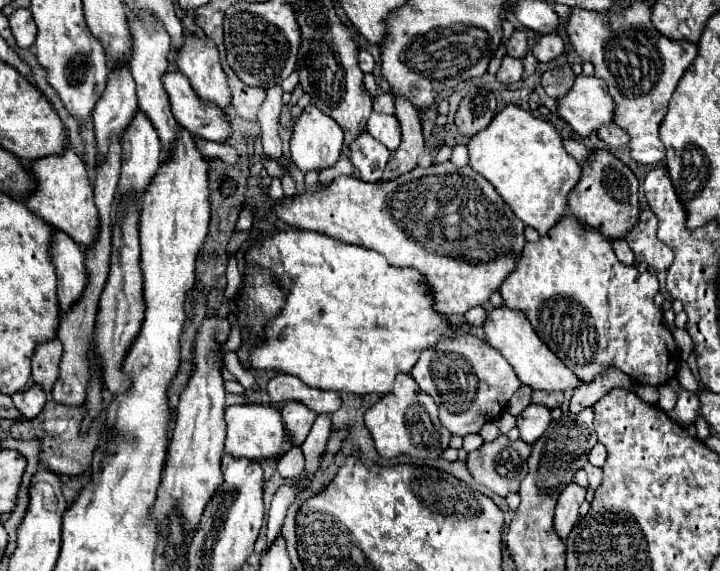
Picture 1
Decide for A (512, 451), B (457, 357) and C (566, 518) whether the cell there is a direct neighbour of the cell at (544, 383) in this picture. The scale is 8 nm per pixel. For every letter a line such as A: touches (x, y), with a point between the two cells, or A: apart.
A: apart
B: touches (505, 360)
C: apart

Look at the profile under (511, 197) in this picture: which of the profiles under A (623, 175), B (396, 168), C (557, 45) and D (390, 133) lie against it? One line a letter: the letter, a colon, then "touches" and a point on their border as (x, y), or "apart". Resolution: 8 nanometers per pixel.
A: touches (573, 187)
B: apart
C: apart
D: apart

